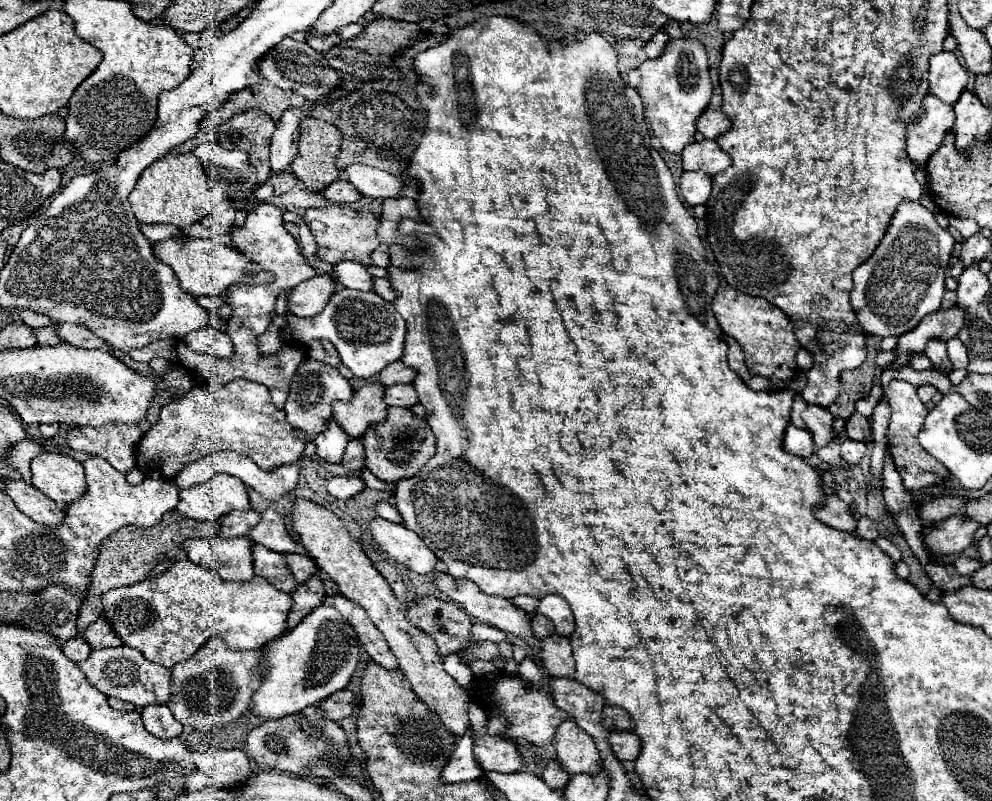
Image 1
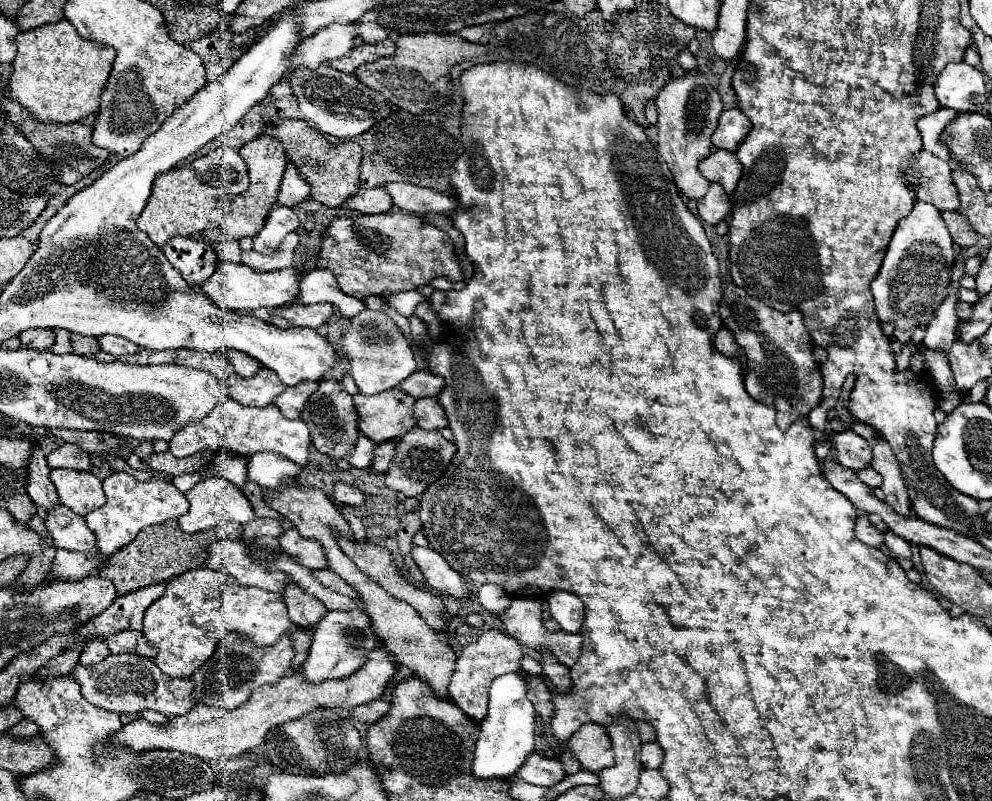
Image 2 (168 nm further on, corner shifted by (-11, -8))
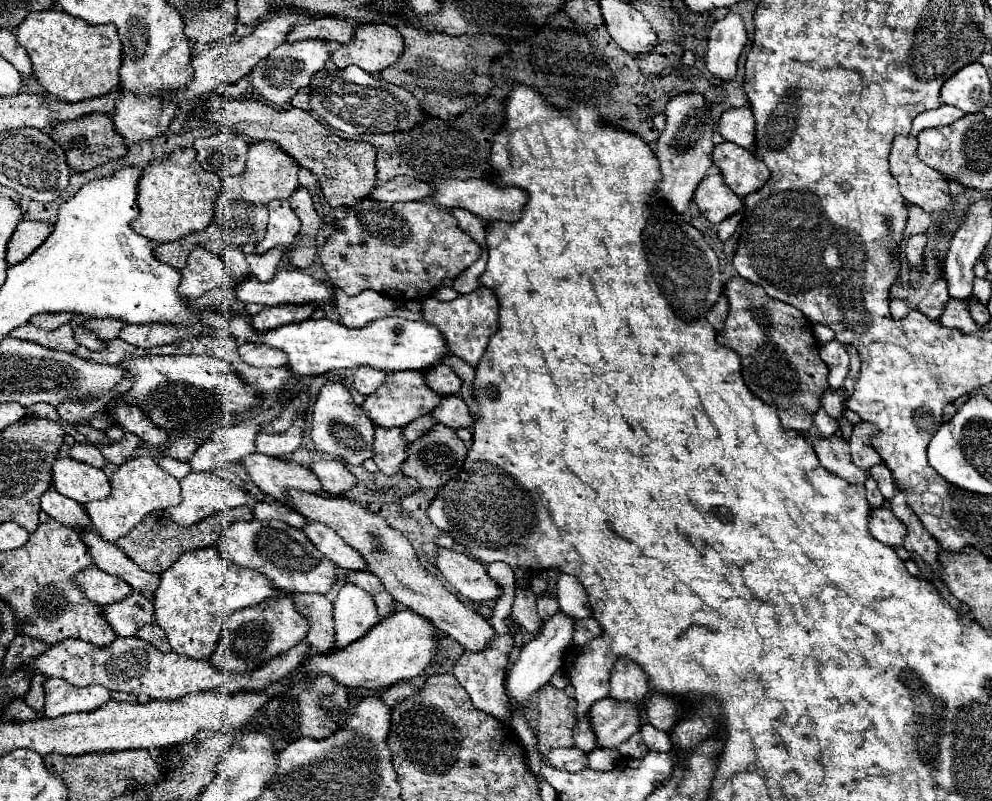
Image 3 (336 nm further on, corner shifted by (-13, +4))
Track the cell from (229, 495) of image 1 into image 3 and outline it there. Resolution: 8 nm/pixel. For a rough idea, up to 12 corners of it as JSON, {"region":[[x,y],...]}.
{"region":[[189,472],[183,502],[167,510],[181,526],[245,506],[249,498],[215,472]]}

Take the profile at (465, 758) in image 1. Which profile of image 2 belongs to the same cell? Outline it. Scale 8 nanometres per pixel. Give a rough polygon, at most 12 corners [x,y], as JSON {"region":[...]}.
{"region":[[523,674],[489,688],[473,774],[511,778],[535,750]]}

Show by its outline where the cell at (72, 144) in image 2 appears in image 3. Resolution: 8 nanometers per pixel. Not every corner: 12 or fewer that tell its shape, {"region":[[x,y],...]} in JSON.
{"region":[[107,114],[51,128],[75,172],[127,152]]}

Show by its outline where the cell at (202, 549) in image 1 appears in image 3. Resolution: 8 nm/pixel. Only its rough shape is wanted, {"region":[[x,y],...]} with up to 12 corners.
{"region":[[281,520],[235,522],[225,560],[279,590],[327,594],[339,568]]}

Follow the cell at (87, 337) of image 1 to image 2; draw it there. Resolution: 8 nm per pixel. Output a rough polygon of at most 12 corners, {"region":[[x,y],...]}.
{"region":[[99,336],[101,350],[113,356],[141,352],[121,336]]}

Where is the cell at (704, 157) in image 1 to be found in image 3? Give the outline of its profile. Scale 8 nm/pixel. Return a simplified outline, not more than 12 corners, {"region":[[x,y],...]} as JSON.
{"region":[[733,142],[717,144],[711,160],[741,198],[769,178],[767,166]]}

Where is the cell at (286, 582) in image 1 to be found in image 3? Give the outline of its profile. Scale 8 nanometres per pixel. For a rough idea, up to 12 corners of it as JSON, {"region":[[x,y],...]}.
{"region":[[291,594],[309,622],[313,652],[333,648],[333,604],[321,594]]}

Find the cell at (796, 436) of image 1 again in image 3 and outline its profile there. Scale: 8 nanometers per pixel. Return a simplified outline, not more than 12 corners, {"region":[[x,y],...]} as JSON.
{"region":[[823,408],[813,416],[821,436],[837,432],[833,420]]}

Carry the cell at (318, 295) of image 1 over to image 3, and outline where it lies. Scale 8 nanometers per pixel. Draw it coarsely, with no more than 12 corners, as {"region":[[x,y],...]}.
{"region":[[315,304],[265,306],[253,316],[257,330],[311,318]]}

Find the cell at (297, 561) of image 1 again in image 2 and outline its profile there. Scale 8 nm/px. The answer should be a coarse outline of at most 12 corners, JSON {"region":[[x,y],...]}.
{"region":[[317,570],[317,578],[323,586],[359,598],[357,590],[349,586],[331,570]]}

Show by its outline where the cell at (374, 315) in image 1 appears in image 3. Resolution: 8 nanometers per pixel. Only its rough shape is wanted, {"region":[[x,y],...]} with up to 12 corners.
{"region":[[355,370],[353,386],[363,396],[375,392],[389,372]]}

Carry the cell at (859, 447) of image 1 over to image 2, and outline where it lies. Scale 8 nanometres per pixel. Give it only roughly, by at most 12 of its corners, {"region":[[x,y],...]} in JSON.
{"region":[[873,468],[859,472],[859,480],[869,488],[879,488],[883,478]]}

